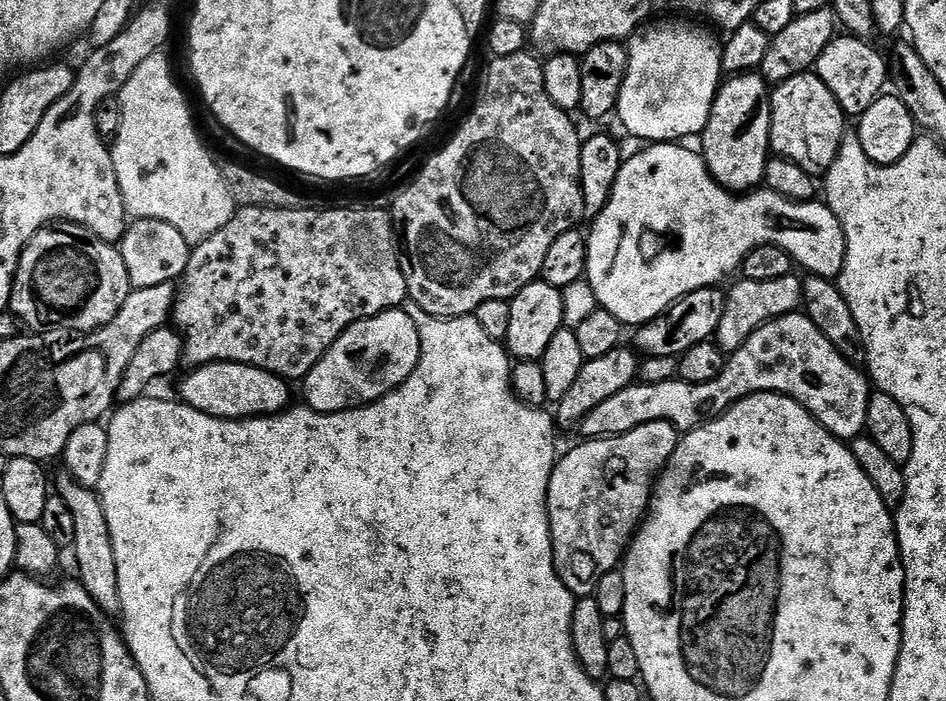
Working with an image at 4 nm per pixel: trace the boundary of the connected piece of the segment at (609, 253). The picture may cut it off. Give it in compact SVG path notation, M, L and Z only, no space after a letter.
M656 142L651 146L641 147L644 148L641 152L634 153L629 160L627 157L621 163L620 173L614 182L614 190L610 194L610 198L606 202L604 209L591 221L592 233L589 231L586 236L588 241L588 270L586 281L593 288L593 292L596 295L596 303L599 307L605 308L610 314L614 314L614 318L618 318L621 324L625 326L645 324L654 318L658 318L658 314L662 314L671 304L678 302L692 291L723 285L723 280L731 272L739 273L743 269L744 259L755 248L761 248L767 244L773 244L775 248L781 248L783 252L787 252L799 267L801 264L805 268L803 270L805 273L821 276L830 281L835 281L839 277L842 266L846 262L846 238L844 237L844 231L838 222L838 218L828 209L827 203L817 202L816 200L794 202L767 190L753 190L747 194L729 192L728 189L721 186L710 174L703 155L699 151L691 152L690 149L684 147L688 146L680 142Z

